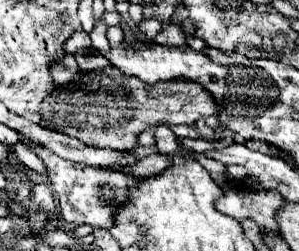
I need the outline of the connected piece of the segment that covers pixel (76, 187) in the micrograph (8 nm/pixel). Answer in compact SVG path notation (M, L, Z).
M44 147L34 149L34 153L40 155L40 159L48 167L50 183L54 185L54 193L60 203L60 215L72 225L92 225L92 227L104 227L104 229L112 227L116 207L126 203L128 187L138 181L136 177L124 175L124 173L62 159Z

